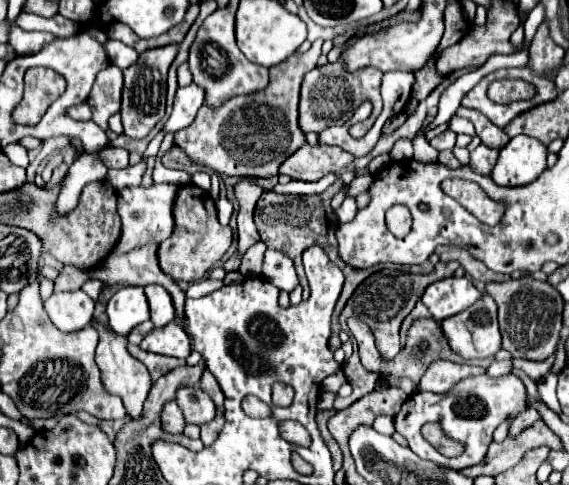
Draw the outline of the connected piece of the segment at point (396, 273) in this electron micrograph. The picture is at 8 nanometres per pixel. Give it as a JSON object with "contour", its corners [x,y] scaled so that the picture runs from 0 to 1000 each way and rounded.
{"contour":[[[770,540],[766,553],[756,561],[756,565],[721,565],[721,561],[707,561],[707,557],[664,557],[657,561],[654,569],[647,569],[626,598],[622,606],[615,610],[615,619],[608,623],[601,647],[598,647],[598,668],[601,668],[601,680],[612,680],[608,672],[608,660],[615,652],[626,652],[633,656],[636,664],[647,668],[647,676],[654,680],[657,689],[657,701],[661,701],[661,718],[668,726],[671,738],[678,742],[689,742],[699,722],[703,722],[703,697],[699,697],[699,680],[703,680],[703,668],[707,660],[724,643],[728,627],[738,619],[738,610],[745,606],[745,598],[766,581],[766,577],[777,577],[777,573],[791,573],[798,569],[798,561],[805,557],[805,540]]]}

